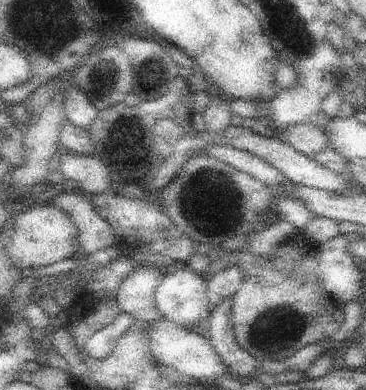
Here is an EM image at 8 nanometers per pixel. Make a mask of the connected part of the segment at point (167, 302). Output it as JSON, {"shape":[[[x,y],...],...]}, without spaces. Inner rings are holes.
{"shape":[[[187,265],[165,270],[164,275],[155,294],[161,314],[183,327],[209,320],[212,312],[208,298],[209,281]]]}

